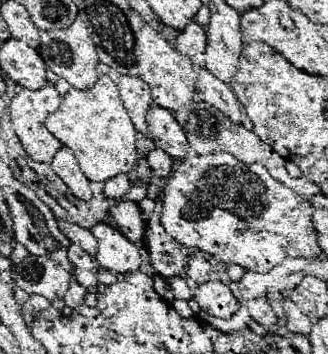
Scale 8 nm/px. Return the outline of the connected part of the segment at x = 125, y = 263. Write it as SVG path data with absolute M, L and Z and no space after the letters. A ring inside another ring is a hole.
M101 221L91 227L91 233L99 241L99 249L95 261L115 273L129 273L137 271L139 259L133 243L129 243L109 221Z

